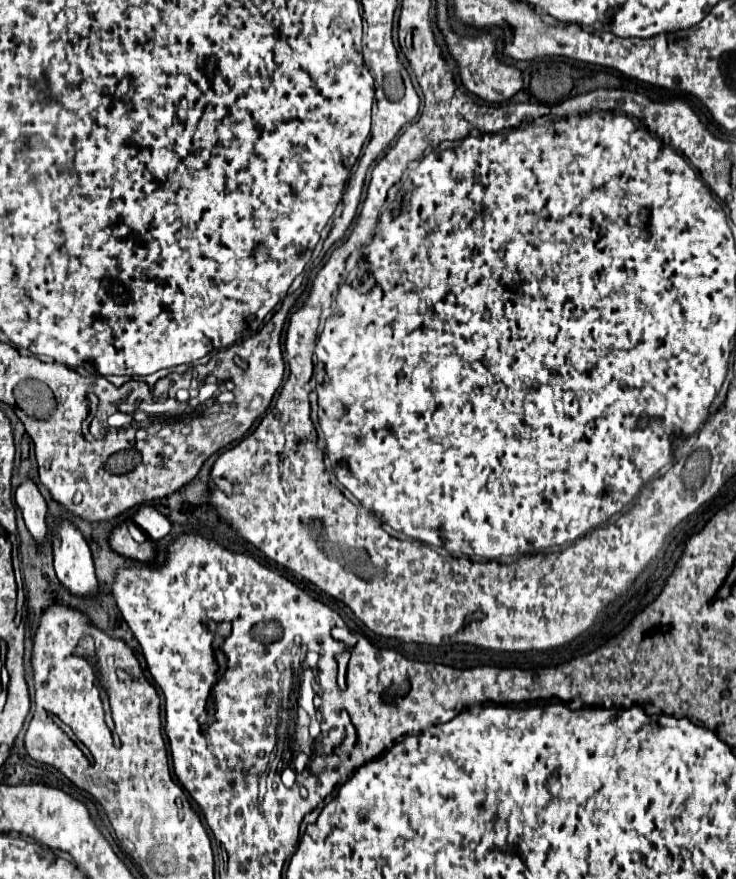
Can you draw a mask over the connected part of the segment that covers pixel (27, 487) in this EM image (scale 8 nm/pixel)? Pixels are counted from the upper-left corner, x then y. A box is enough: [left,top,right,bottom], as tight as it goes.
[15,481,47,549]

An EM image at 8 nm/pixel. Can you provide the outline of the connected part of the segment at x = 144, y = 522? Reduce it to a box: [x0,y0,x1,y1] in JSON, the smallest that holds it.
[133,505,171,541]

